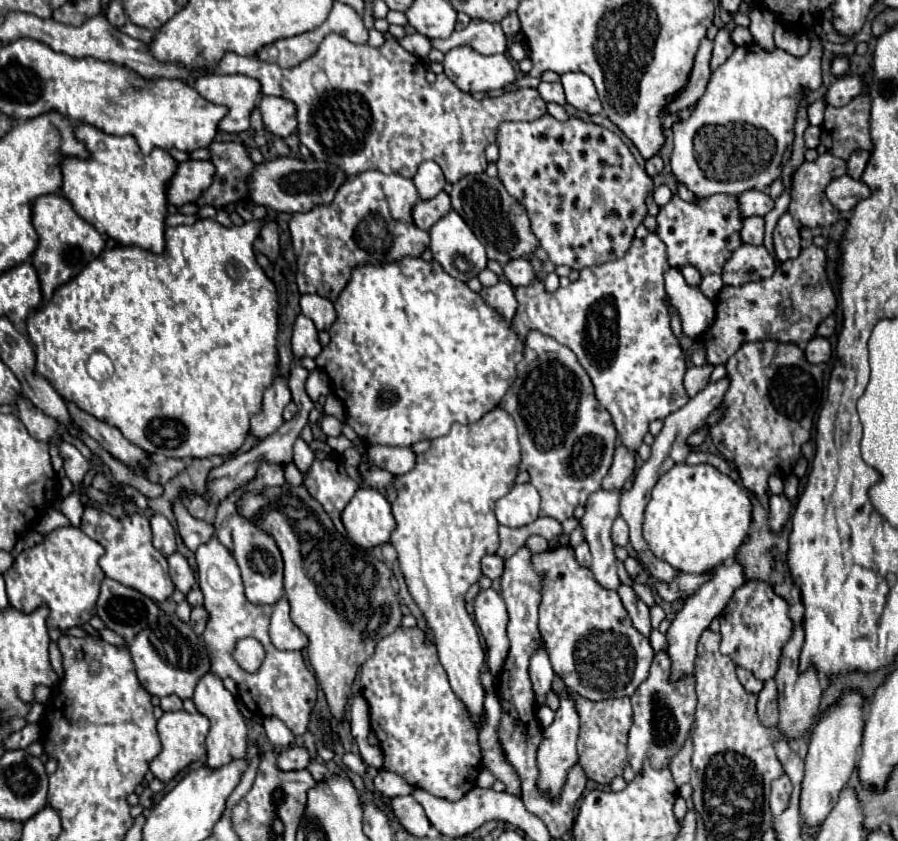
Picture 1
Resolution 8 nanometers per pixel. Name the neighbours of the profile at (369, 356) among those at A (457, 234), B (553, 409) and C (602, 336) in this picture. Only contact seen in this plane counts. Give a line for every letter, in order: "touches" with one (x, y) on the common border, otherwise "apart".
A: touches (448, 273)
B: touches (515, 372)
C: touches (515, 331)

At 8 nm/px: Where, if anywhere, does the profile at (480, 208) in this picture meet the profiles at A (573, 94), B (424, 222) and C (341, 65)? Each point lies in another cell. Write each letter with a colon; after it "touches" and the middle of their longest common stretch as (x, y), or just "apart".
A: apart
B: touches (450, 201)
C: touches (467, 175)

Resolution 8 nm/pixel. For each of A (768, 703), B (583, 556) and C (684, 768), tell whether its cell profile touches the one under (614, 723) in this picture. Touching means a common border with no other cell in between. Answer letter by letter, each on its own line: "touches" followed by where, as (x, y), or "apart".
A: apart
B: apart
C: apart

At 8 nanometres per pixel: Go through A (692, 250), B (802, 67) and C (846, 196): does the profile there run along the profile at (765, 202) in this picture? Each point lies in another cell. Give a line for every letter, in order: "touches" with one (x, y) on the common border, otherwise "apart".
A: touches (739, 209)
B: touches (751, 189)
C: apart

